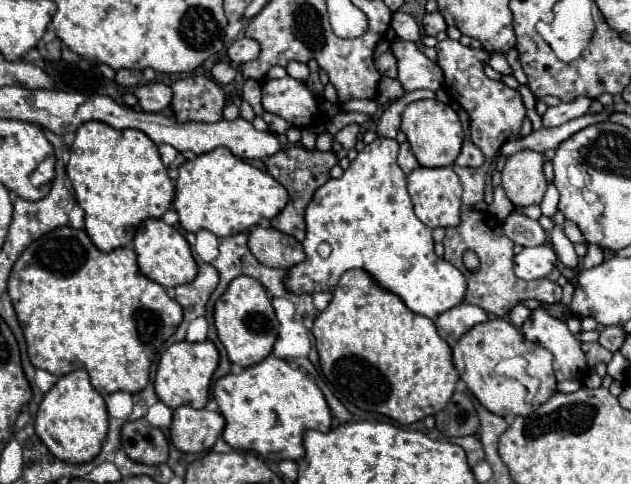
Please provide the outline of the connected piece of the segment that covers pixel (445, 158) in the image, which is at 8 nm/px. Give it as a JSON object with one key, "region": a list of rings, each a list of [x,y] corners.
{"region":[[[422,99],[422,101],[410,103],[402,113],[402,129],[400,131],[406,135],[408,143],[412,145],[412,151],[422,167],[452,165],[460,153],[460,145],[464,139],[464,131],[462,131],[456,111],[438,99]]]}

